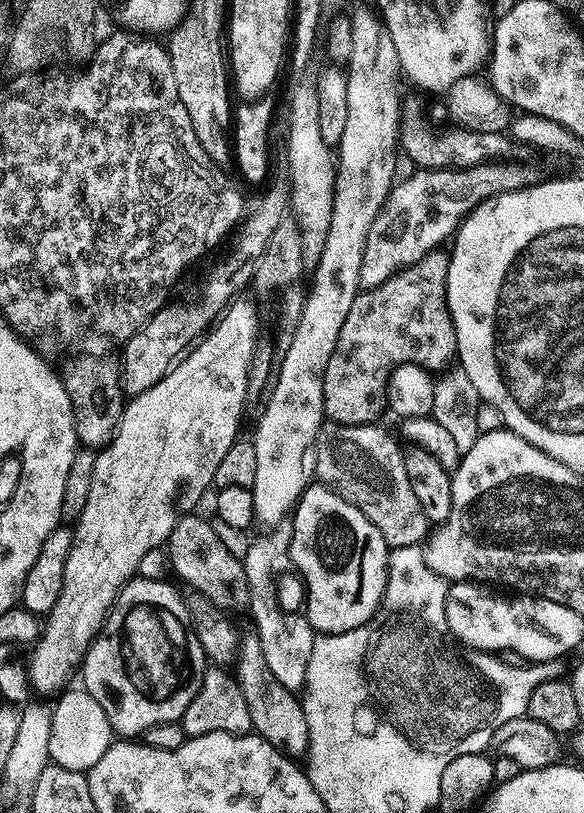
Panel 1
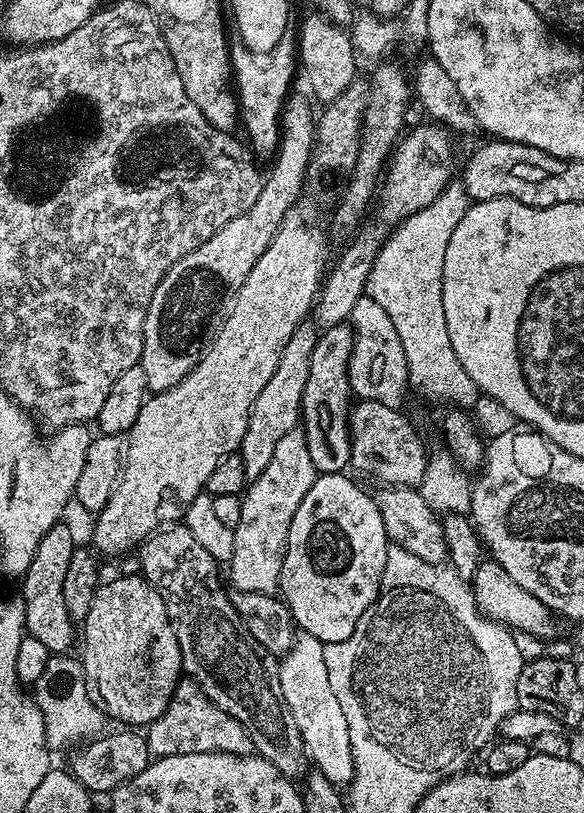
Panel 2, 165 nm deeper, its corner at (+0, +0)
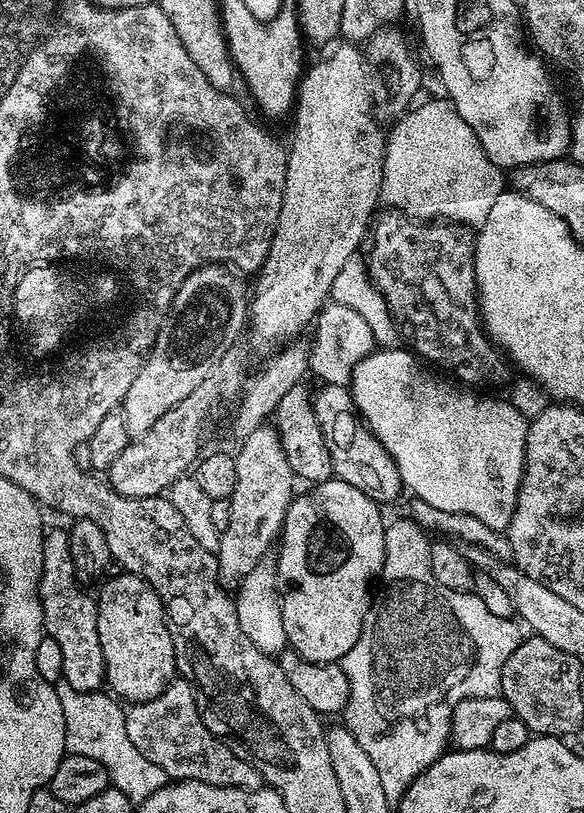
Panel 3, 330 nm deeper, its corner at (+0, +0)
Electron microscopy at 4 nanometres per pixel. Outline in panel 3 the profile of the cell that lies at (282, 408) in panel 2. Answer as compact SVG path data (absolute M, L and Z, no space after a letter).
M263 426L254 430L249 437L242 440L240 452L235 453L236 465L238 466L238 482L234 486L234 494L230 500L230 526L220 534L220 545L216 551L216 561L220 567L220 583L225 589L235 589L269 555L268 547L273 547L277 541L280 528L284 524L284 519L288 513L294 499L292 483L294 477L290 470L290 462L286 462L286 454L282 450L280 435L277 434L275 427Z

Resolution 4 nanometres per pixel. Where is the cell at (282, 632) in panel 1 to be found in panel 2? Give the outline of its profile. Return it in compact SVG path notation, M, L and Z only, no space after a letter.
M297 635L290 651L284 653L279 661L282 698L286 698L286 706L290 706L294 722L298 722L307 755L316 762L317 771L330 778L332 784L344 786L352 779L354 758L346 714L342 714L342 706L338 706L338 697L334 695L326 674L324 646L318 638Z

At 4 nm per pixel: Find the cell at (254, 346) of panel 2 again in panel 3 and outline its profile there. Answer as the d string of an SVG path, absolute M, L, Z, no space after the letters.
M352 42L337 43L332 50L325 60L318 61L313 68L311 65L300 81L294 105L296 125L292 128L292 148L290 144L287 149L286 186L282 194L280 221L270 250L258 269L260 277L256 280L256 293L253 291L250 296L250 332L252 328L253 338L273 340L276 346L296 340L303 333L300 331L307 324L309 327L320 309L329 303L334 277L348 260L357 255L356 247L365 243L380 204L386 132L380 129L383 128L381 121L373 115L370 88L364 85L369 76L364 53Z

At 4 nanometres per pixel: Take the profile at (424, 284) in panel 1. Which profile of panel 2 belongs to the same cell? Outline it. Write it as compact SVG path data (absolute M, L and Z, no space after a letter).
M347 323L330 326L323 329L316 337L314 355L310 357L310 378L306 378L306 390L300 403L302 409L302 431L306 438L310 458L314 461L317 473L344 472L347 464L353 463L352 458L352 427L348 424L348 417L352 410L354 397L350 378L348 377L348 363L352 353L352 330Z

